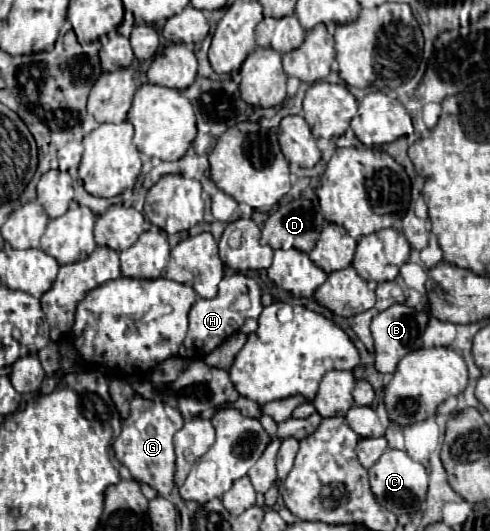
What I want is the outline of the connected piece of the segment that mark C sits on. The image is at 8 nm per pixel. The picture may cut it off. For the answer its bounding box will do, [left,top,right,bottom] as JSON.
[369,449,429,515]

